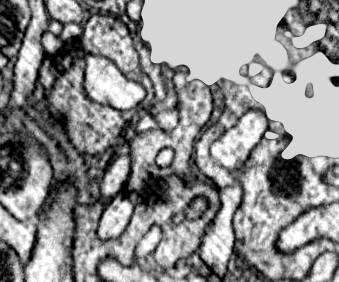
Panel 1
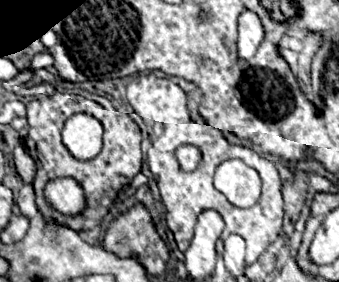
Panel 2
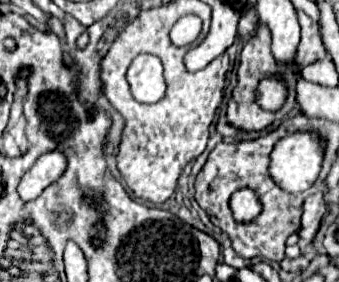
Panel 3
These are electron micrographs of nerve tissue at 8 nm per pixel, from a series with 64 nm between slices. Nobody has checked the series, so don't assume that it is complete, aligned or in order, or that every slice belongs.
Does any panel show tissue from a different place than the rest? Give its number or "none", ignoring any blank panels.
none

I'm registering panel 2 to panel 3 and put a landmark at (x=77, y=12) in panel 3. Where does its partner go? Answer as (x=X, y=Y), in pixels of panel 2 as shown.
(x=331, y=198)

